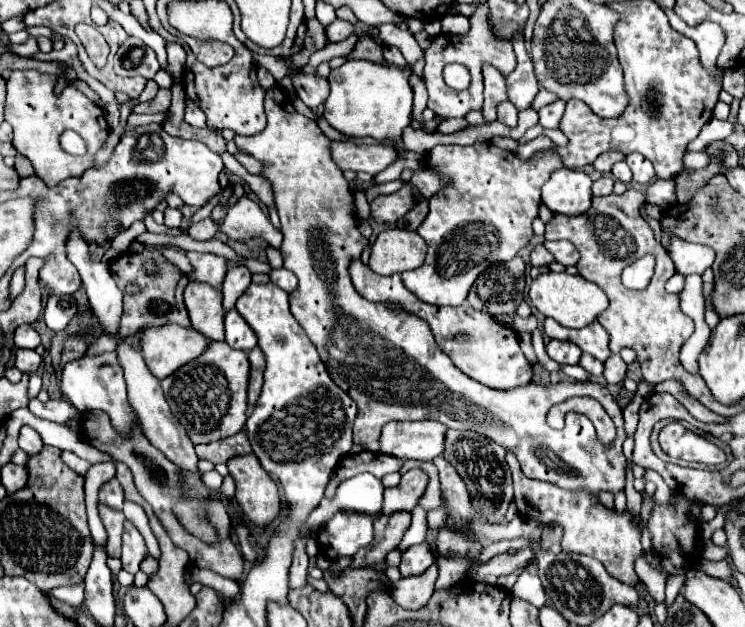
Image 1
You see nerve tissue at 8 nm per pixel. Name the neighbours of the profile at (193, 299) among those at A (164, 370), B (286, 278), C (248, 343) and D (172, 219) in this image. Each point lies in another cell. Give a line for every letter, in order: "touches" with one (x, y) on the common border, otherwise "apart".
A: touches (201, 332)
B: apart
C: touches (224, 326)
D: apart

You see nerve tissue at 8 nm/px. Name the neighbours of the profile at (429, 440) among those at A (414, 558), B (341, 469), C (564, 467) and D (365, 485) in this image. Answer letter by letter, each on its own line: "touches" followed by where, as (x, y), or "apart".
A: apart
B: touches (391, 455)
C: touches (398, 420)
D: apart

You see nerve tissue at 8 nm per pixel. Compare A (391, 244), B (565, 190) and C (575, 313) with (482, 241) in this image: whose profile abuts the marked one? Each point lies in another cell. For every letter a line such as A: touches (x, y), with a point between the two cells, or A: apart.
A: touches (425, 255)
B: touches (547, 180)
C: apart

